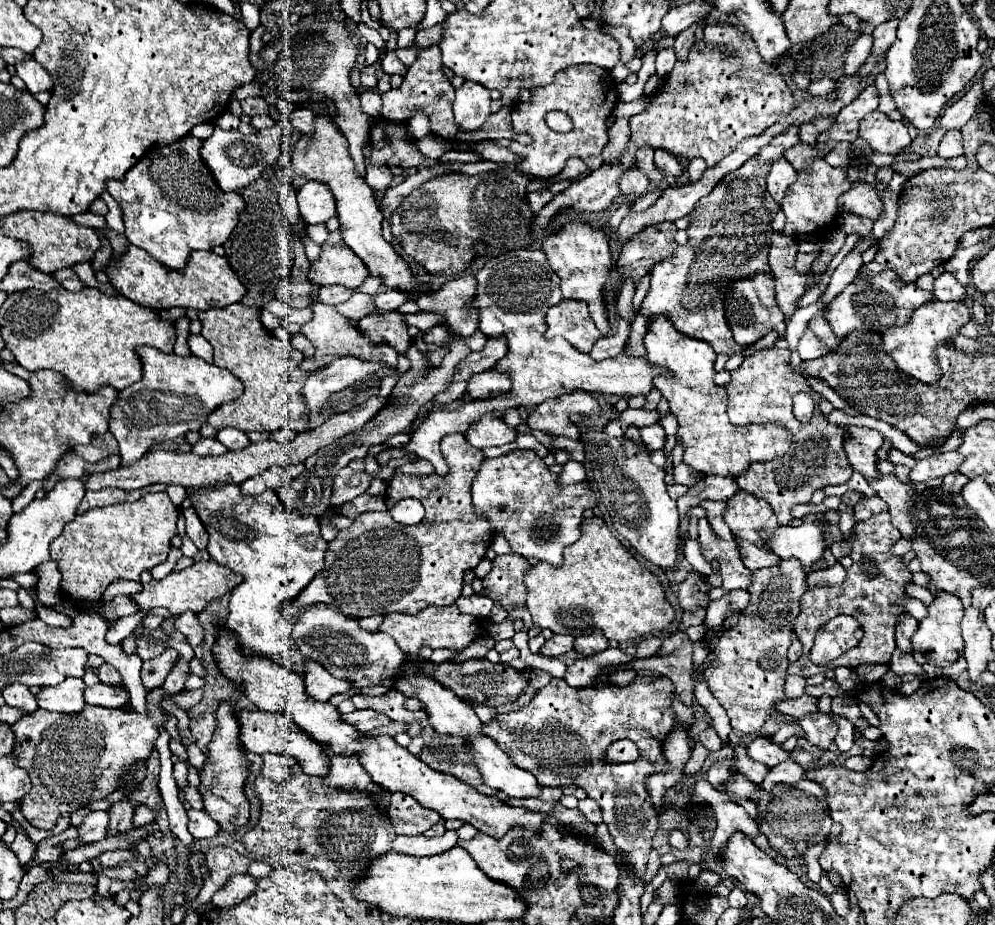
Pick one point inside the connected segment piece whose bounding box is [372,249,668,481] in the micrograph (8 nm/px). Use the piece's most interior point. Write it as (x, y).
(515, 289)

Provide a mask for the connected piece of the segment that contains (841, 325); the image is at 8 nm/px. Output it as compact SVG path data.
M884 271L876 277L858 277L854 279L830 305L826 319L830 319L830 329L838 339L844 339L846 333L854 329L888 329L894 325L904 325L912 319L912 313L924 303L934 301L932 293L916 287L914 283L902 283L892 271Z

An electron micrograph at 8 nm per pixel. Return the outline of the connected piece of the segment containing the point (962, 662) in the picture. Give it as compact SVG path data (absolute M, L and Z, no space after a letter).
M960 655L960 659L954 662L952 665L941 669L941 675L947 679L952 679L952 681L956 681L962 671L965 671L967 668L967 662L962 655Z

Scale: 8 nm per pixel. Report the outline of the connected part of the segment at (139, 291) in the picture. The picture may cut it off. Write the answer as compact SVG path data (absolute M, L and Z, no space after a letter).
M130 245L126 255L122 255L118 261L110 261L106 273L110 275L112 285L124 297L128 297L138 305L156 307L156 309L170 309L170 307L184 307L184 309L192 307L196 311L222 309L242 301L242 297L246 295L246 287L230 267L228 259L212 251L194 251L190 263L184 269L176 271L164 267L162 263L152 259L146 251Z

